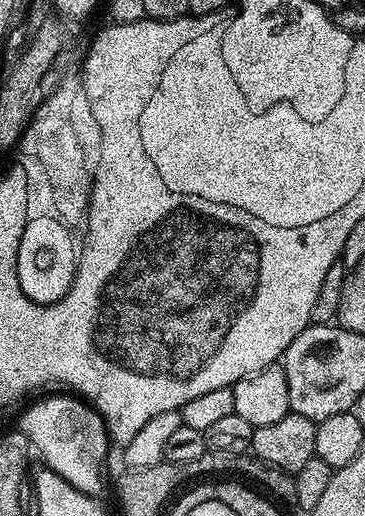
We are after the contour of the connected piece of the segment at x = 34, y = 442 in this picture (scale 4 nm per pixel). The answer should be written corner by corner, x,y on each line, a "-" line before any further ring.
65,395
35,402
22,413
17,425
27,437
32,454
41,457
46,468
82,493
97,497
103,489
103,463
109,446
107,426
91,405
76,396

